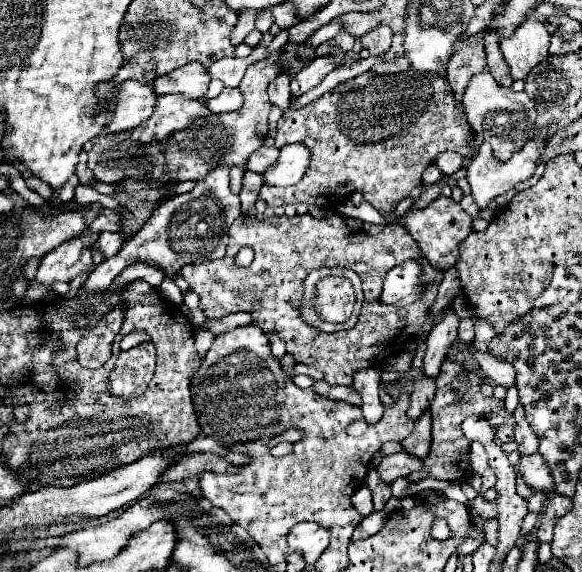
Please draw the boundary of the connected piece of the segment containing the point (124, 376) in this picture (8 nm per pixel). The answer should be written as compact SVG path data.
M144 342L144 344L138 344L120 354L120 364L114 366L114 370L110 372L110 378L108 378L108 392L116 398L142 396L144 390L148 388L152 376L154 376L154 344Z

